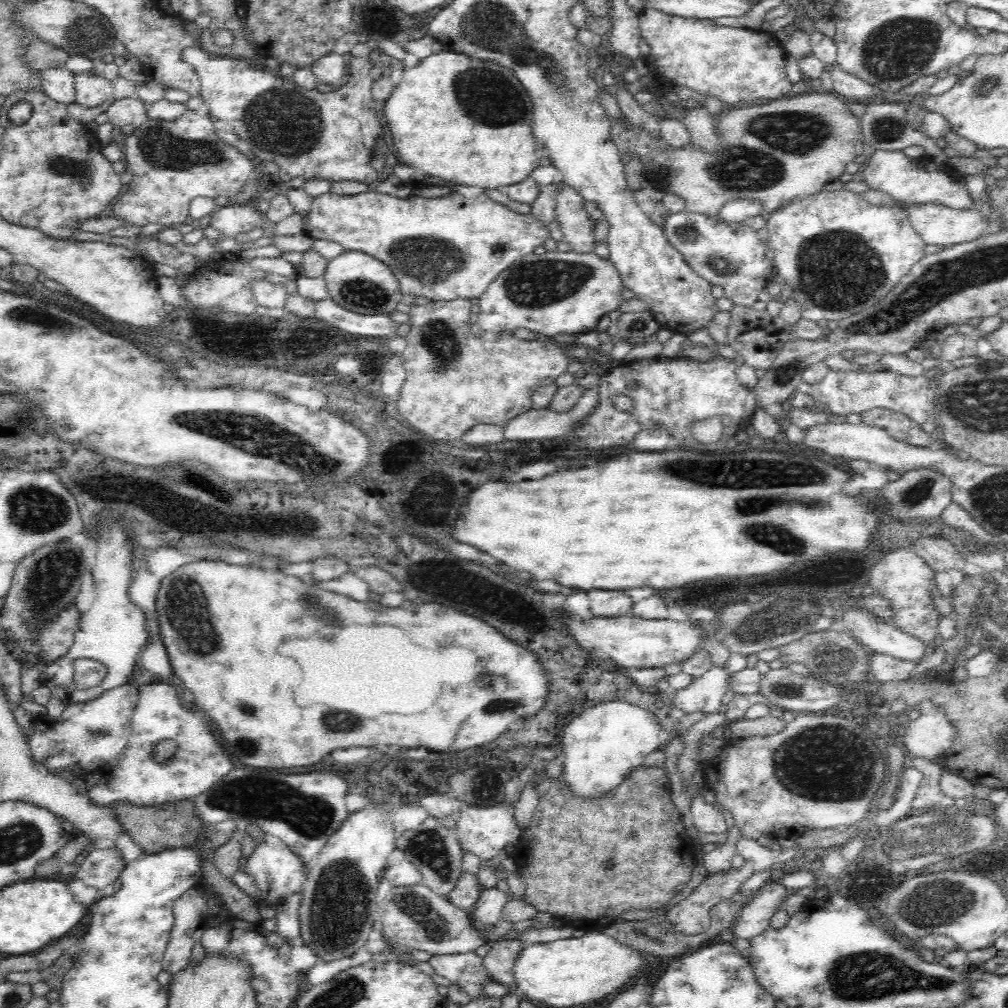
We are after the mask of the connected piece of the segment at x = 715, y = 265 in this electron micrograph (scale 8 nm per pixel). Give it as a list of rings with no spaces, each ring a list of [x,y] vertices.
[[[678,212],[667,216],[663,231],[670,246],[682,255],[686,266],[711,286],[720,286],[723,296],[734,305],[751,307],[770,282],[773,267],[770,253],[757,231],[745,222],[726,224],[717,216]]]

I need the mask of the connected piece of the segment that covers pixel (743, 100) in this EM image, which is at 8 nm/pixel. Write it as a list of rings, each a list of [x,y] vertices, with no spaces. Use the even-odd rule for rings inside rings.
[[[656,10],[640,12],[639,29],[644,42],[652,50],[652,54],[646,59],[652,67],[651,70],[659,69],[661,74],[657,80],[668,86],[683,84],[690,90],[696,90],[702,96],[718,97],[727,108],[747,107],[780,97],[794,96],[791,91],[793,84],[786,78],[785,50],[768,32],[725,26],[717,24],[714,20],[668,16]]]

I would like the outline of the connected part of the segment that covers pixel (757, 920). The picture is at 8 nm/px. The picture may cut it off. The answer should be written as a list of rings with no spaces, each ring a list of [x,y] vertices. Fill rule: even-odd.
[[[777,878],[762,888],[732,924],[734,940],[750,941],[768,930],[772,916],[780,910],[779,906],[784,903],[789,893]]]

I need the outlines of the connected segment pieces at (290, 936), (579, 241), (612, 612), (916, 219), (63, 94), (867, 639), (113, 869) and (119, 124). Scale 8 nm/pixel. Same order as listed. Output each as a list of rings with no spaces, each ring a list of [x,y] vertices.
[[[300,895],[286,898],[277,908],[275,934],[284,940],[292,948],[300,948],[304,945],[298,918],[300,908]]]
[[[559,177],[556,183],[554,214],[563,240],[570,244],[574,252],[593,252],[595,222],[590,219],[590,213],[584,208],[585,199],[576,188],[564,183]]]
[[[592,590],[589,609],[592,616],[615,617],[628,614],[633,600],[624,591]]]
[[[936,204],[914,206],[907,211],[914,232],[925,245],[951,247],[990,232],[978,209],[954,210]]]
[[[65,67],[48,68],[38,72],[40,89],[54,102],[72,104],[75,102],[75,77]]]
[[[848,608],[843,612],[843,622],[845,630],[850,632],[852,639],[862,644],[872,654],[883,654],[906,662],[913,662],[916,665],[924,658],[924,651],[927,646],[923,642],[890,624],[882,622],[878,616],[874,616],[871,612],[849,610]]]
[[[110,847],[108,849],[94,849],[80,864],[81,870],[77,875],[87,886],[96,889],[100,893],[107,893],[111,885],[114,884],[121,873],[126,869],[128,863],[127,858],[122,854],[118,847]]]
[[[137,97],[123,98],[122,100],[109,102],[108,110],[105,113],[112,128],[122,130],[122,128],[126,128],[130,124],[138,127],[146,122],[146,109],[145,104]]]

